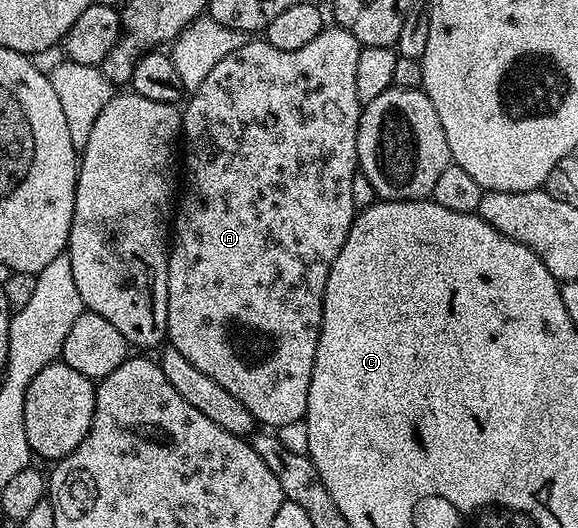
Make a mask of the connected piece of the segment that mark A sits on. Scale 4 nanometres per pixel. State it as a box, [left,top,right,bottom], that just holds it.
[167,23,361,427]

